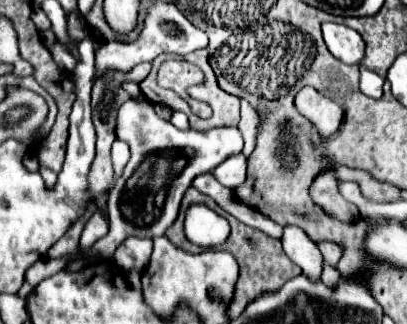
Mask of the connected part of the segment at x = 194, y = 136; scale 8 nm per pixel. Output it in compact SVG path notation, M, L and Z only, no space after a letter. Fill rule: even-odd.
M127 100L119 108L117 116L117 138L125 140L131 148L131 160L127 162L123 176L117 180L115 188L109 194L109 234L97 240L86 253L79 250L65 258L41 258L35 262L25 280L35 288L41 280L65 270L69 263L85 256L112 257L117 246L127 236L163 236L167 228L175 222L185 190L191 182L205 172L215 170L223 160L243 150L243 138L237 128L213 128L205 132L197 130L179 130L171 122L157 116L151 102Z

